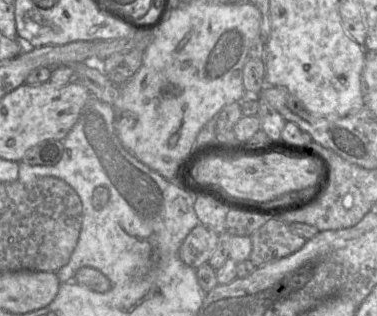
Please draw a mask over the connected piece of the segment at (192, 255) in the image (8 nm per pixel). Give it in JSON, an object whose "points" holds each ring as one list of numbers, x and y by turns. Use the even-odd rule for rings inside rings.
{"points":[[199,224,183,241,179,256,186,265,197,270,203,264,208,263,219,239,219,234,207,226]]}

